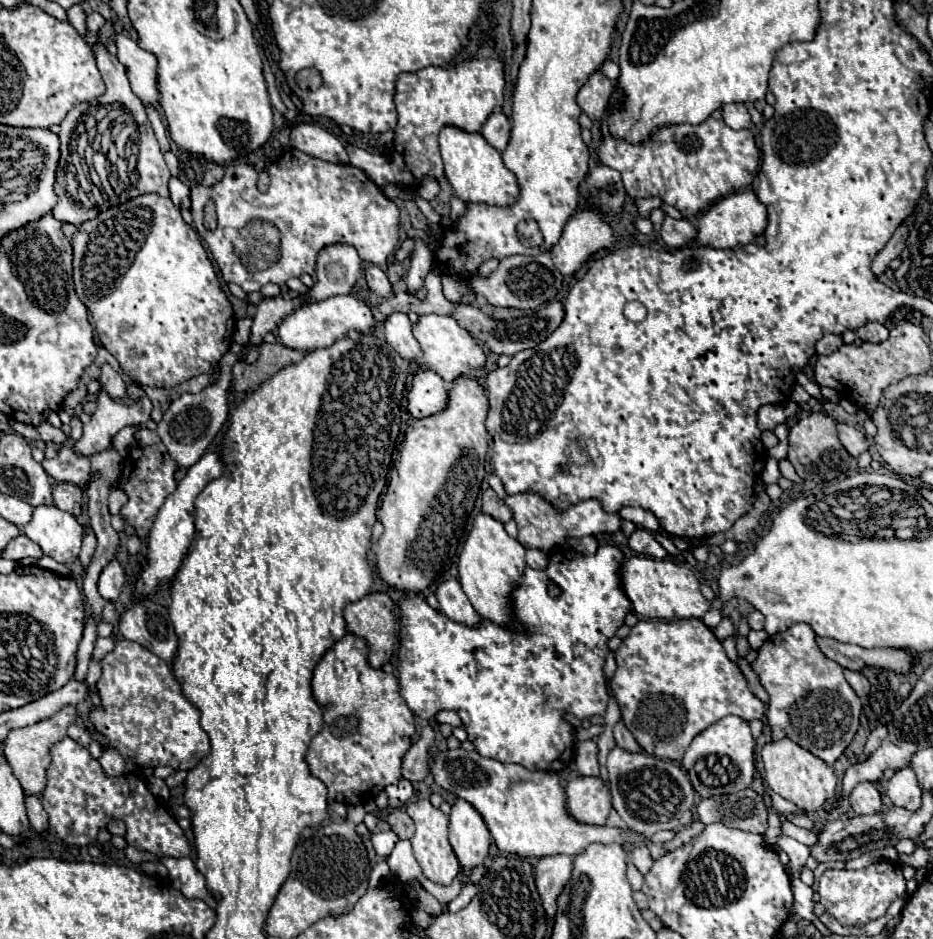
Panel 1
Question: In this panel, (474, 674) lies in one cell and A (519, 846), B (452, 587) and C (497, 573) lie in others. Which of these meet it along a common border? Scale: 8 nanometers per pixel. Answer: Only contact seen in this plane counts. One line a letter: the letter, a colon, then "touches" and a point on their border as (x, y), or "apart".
A: touches (514, 763)
B: touches (459, 621)
C: touches (509, 605)

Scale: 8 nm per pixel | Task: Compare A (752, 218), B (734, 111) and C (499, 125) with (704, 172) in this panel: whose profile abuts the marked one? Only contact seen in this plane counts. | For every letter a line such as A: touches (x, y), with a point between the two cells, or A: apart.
A: touches (722, 197)
B: touches (731, 127)
C: apart

